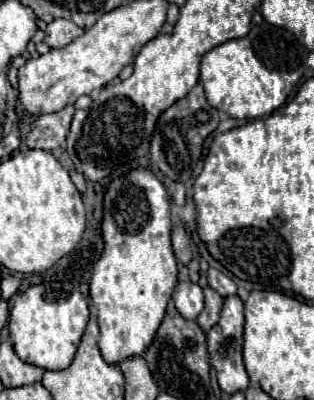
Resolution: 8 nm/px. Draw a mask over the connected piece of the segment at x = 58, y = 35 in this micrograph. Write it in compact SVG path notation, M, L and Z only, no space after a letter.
M54 19L52 23L48 23L46 31L44 31L44 43L50 45L52 49L58 47L66 47L68 43L72 43L76 37L80 37L84 33L82 27L78 27L74 21L68 19Z

